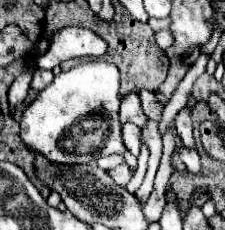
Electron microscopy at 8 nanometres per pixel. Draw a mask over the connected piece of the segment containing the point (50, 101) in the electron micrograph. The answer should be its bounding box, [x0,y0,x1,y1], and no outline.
[20,59,132,163]

